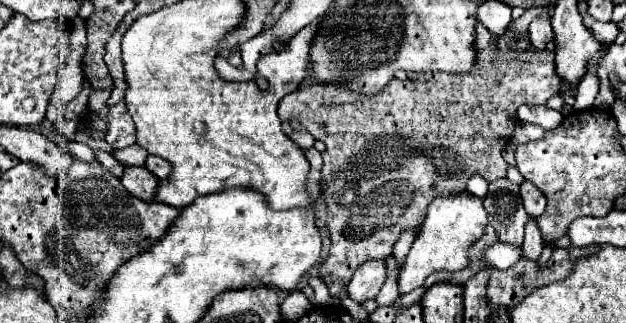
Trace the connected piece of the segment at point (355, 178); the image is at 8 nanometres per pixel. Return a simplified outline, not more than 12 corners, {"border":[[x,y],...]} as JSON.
{"border":[[529,34],[467,74],[373,96],[311,84],[279,102],[327,146],[347,286],[469,176],[505,178],[517,108],[559,94]]}

